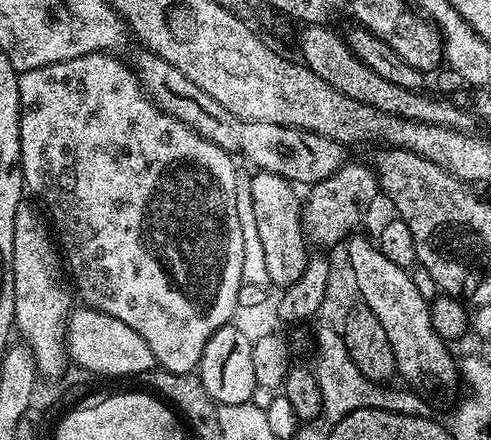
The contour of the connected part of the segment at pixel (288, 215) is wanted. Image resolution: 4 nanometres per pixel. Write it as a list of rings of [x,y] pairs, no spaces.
[[[256,171],[252,173],[251,202],[253,203],[255,226],[258,227],[258,236],[261,240],[262,255],[264,256],[264,260],[266,261],[266,270],[269,276],[268,285],[272,287],[277,285],[277,290],[280,291],[288,289],[291,287],[292,284],[298,282],[298,279],[301,278],[302,273],[306,271],[306,265],[308,263],[308,258],[310,256],[309,246],[306,244],[304,240],[304,228],[302,227],[302,223],[300,222],[300,210],[302,208],[302,201],[299,196],[296,198],[295,191],[297,192],[297,190],[294,188],[293,182],[288,181],[287,179],[285,179],[285,177],[279,177],[278,175],[274,175],[273,173],[265,173],[263,171]]]

